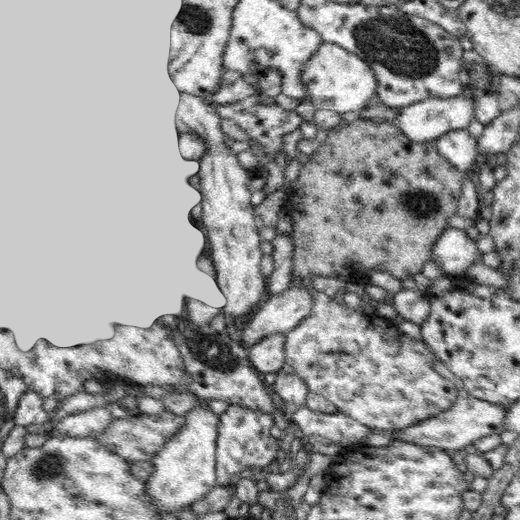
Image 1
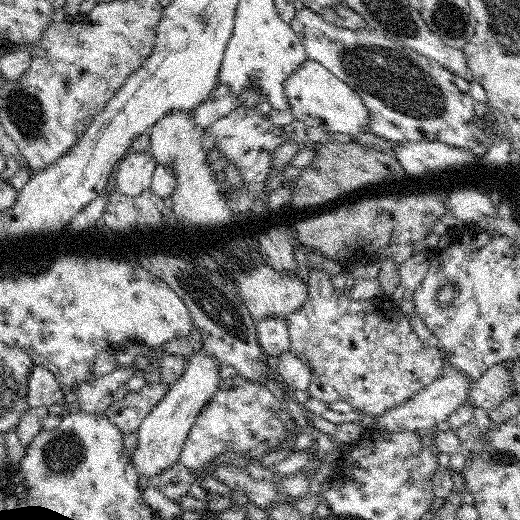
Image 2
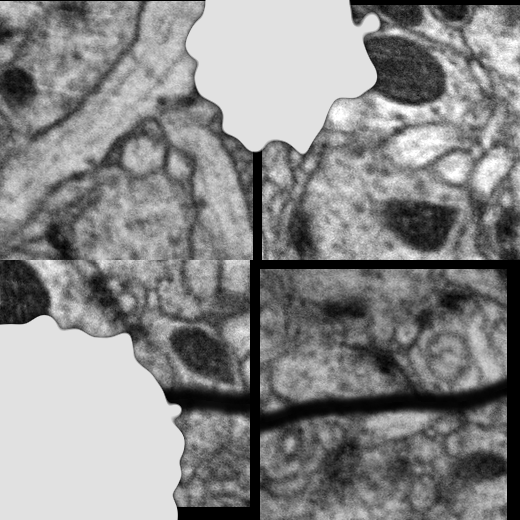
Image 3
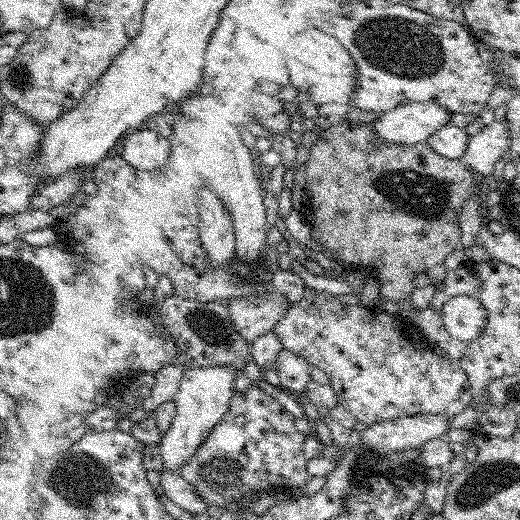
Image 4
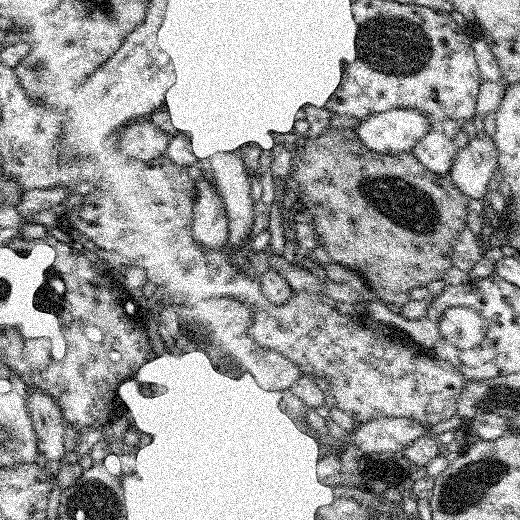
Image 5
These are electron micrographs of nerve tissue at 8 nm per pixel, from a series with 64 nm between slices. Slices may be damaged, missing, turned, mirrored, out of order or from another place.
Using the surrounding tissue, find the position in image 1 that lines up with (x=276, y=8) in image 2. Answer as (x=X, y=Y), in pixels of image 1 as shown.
(x=284, y=0)

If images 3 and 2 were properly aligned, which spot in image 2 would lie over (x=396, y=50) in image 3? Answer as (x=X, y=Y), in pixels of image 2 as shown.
(x=389, y=61)

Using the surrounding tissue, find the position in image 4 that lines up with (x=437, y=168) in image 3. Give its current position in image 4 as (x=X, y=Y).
(x=439, y=141)

